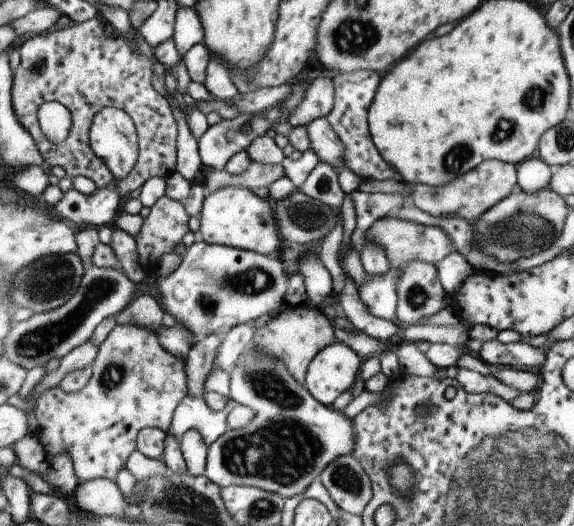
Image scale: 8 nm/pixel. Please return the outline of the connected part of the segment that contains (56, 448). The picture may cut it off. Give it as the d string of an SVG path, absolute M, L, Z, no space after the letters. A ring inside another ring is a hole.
M135 323L129 327L117 325L91 367L93 377L85 389L67 393L59 385L45 391L37 401L37 437L49 457L63 453L73 457L81 481L117 481L129 455L139 449L141 431L169 431L175 411L189 397L187 361L167 351L159 333Z

